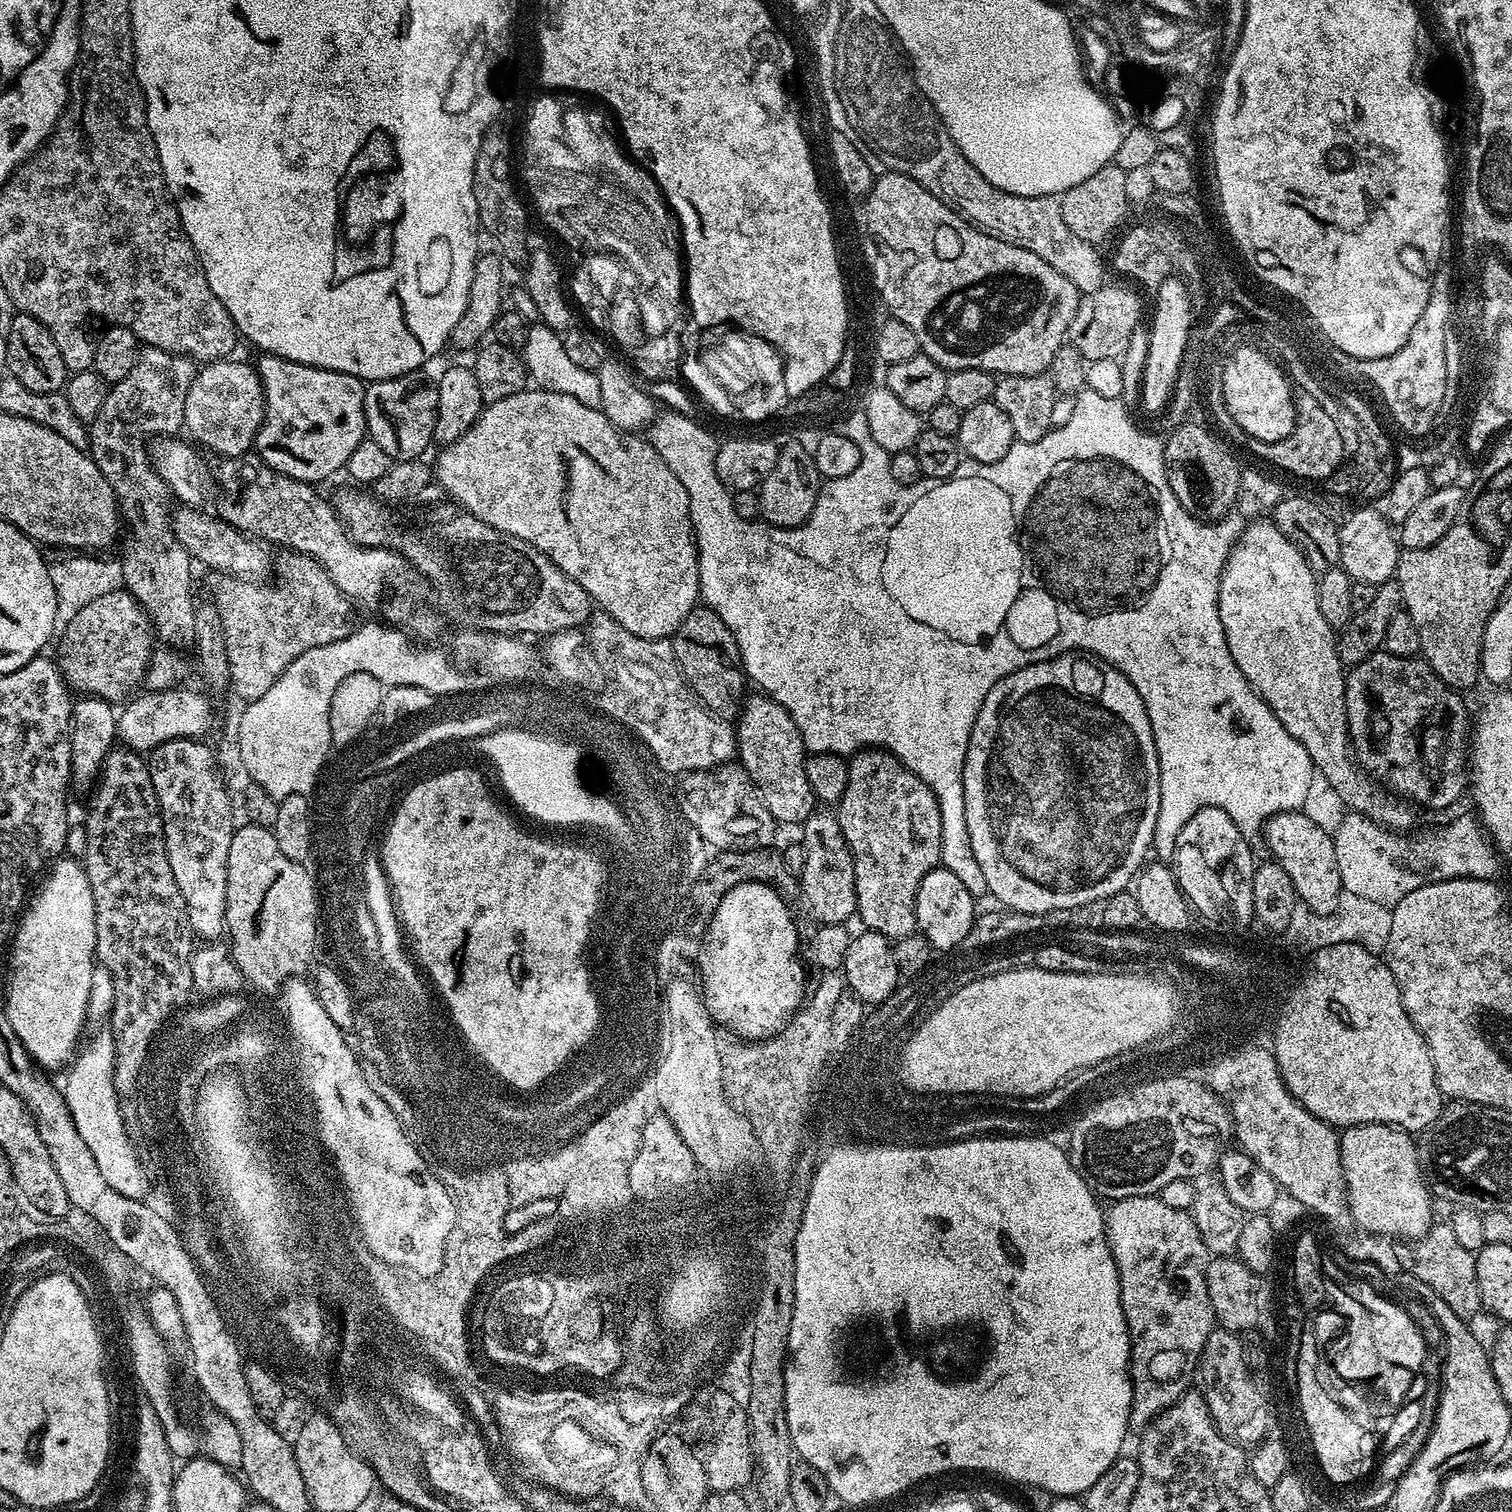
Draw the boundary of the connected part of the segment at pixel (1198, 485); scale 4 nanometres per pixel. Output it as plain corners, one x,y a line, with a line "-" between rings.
1194,427
1183,428
1172,437
1171,443
1164,445
1164,469
1168,472
1170,490
1174,490
1174,498
1178,498
1190,515
1215,522
1223,520
1235,509
1242,469
1240,464
1236,465
1235,455
1226,456
1212,439

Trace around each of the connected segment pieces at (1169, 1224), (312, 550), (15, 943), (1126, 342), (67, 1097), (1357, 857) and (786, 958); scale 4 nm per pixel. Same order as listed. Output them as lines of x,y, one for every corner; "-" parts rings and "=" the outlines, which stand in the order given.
1159,1195
1135,1196
1134,1198
1122,1198
1121,1200
1111,1201
1107,1205
1104,1214
1104,1231
1108,1234
1108,1242
1112,1246
1112,1253
1116,1255
1116,1269
1120,1279
1120,1301
1122,1302
1122,1310
1126,1318
1130,1354
1132,1355
1130,1361
1132,1405
1130,1406
1128,1427
1132,1430
1143,1430
1152,1423
1153,1418
1161,1416
1167,1408
1174,1406
1174,1402
1178,1402
1178,1398
1182,1398
1185,1392
1193,1387
1194,1377
1197,1375
1200,1363
1200,1355
1206,1346
1206,1338
1212,1333
1214,1327
1210,1294
1206,1290
1206,1270
1208,1269
1210,1253
1206,1242
1202,1242
1202,1234
1198,1234
1198,1226
1194,1226
1194,1218
1191,1211
1174,1210
1174,1206
1166,1206
1166,1202
1162,1202
=
255,451
226,456
219,463
214,468
214,480
219,491
220,488
224,491
218,509
220,519
253,538
269,540
272,544
281,544
281,549
319,560
334,586
338,586
338,578
360,578
374,568
390,568
400,564
401,553
397,549
359,544
352,539
339,511
333,505
331,508
315,492
317,489
313,485
274,470
=
57,859
47,869
49,872
44,885
37,890
33,900
31,897
27,901
15,925
14,935
10,941
12,965
8,968
8,989
4,992
2,1004
2,1011
10,1018
10,1026
14,1026
14,1034
18,1034
32,1063
44,1070
60,1067
63,1069
77,1051
76,1039
84,1028
84,1020
89,1019
90,982
96,960
94,894
90,890
88,875
79,859
64,859
=
1105,286
1081,295
1078,310
1068,328
1067,339
1084,356
1085,361
1114,359
1119,361
1121,355
1132,344
1132,335
1140,324
1140,300
1128,288
1111,288
=
111,1031
98,1033
83,1048
84,1045
71,1061
67,1069
68,1077
65,1078
64,1084
62,1083
64,1101
74,1118
74,1126
78,1126
78,1134
82,1134
86,1146
90,1146
94,1162
132,1160
132,1153
138,1148
125,1125
120,1113
120,1100
116,1096
116,1047
=
1348,814
1348,817
1334,828
1336,853
1338,854
1338,874
1342,875
1345,883
1354,887
1354,892
1368,899
1383,901
1386,904
1399,900
1404,892
1412,891
1416,885
1428,880
1491,880
1497,874
1501,864
1499,853
1491,839
1486,835
1483,824
1475,815
1460,816
1441,828
1432,828
1429,832
1401,834
1391,828
1375,824
1370,818
1359,814
=
748,881
724,895
704,934
704,948
698,956
702,1007
714,1014
717,1022
723,1021
728,1034
741,1041
749,1036
768,1036
768,1032
776,1032
776,1028
788,1020
788,1012
796,1010
796,1000
800,1000
800,976
806,968
800,964
800,940
788,910
783,896
771,885

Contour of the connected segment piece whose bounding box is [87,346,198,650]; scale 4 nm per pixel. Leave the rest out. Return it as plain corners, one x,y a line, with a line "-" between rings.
141,347
138,362
134,362
130,374
109,387
98,418
90,421
88,434
87,451
98,470
102,470
102,478
106,478
110,490
114,490
116,505
127,525
124,557
118,560
123,587
144,607
154,625
155,639
173,650
191,649
195,641
194,618
198,604
192,601
194,561
174,534
173,513
170,508
168,512
170,493
157,474
146,445
150,438
176,434
184,428
186,394
197,371
191,356

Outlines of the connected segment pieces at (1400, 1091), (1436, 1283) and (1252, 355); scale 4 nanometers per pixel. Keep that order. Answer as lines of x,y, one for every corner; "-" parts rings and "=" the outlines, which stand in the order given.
1330,945
1318,949
1316,953
1319,957
1317,960
1318,972
1313,973
1311,979
1308,979
1302,997
1303,1003
1312,1004
1312,1024
1287,1022
1280,1027
1279,1040
1277,1041
1280,1057
1278,1070
1284,1069
1281,1078
1284,1080
1284,1085
1288,1087
1288,1093
1306,1110
1310,1110
1310,1114
1314,1114
1314,1118
1332,1125
1337,1130
1353,1128
1356,1124
1390,1124
1403,1128
1409,1134
1423,1133
1424,1129
1429,1128
1440,1117
1442,1097
1434,1074
1434,1066
1430,1062
1428,1047
1422,1038
1422,1034
1414,1026
1414,1022
1410,1022
1410,1018
1402,1006
1402,998
1400,997
1400,991
1397,989
1396,978
1385,972
1385,968
1381,967
1376,960
1373,960
1372,956
1368,956
1367,952
1361,952
1359,948
=
1436,1222
1429,1232
1425,1232
1422,1236
1417,1236
1415,1240
1402,1240
1391,1245
1392,1256
1396,1259
1398,1267
1404,1271
1405,1277
1413,1276
1422,1282
1426,1282
1426,1286
1430,1286
1430,1290
1434,1290
1445,1300
1446,1306
1450,1306
1450,1310
1454,1310
1454,1314
1458,1314
1458,1318
1464,1321
1471,1321
1471,1316
1475,1312
1481,1311
1480,1295
1478,1294
1478,1270
1476,1269
1476,1253
1465,1250
1458,1242
1458,1237
1454,1234
1454,1230
1450,1230
1450,1226
1446,1222
=
1237,347
1232,357
1228,356
1223,361
1224,376
1222,386
1224,387
1225,406
1229,414
1233,416
1234,422
1239,426
1245,437
1253,436
1259,440
1281,440
1289,436
1296,425
1296,401
1294,399
1294,388
1290,383
1285,369
1280,364
1266,358
1266,354
1259,353
1251,348

